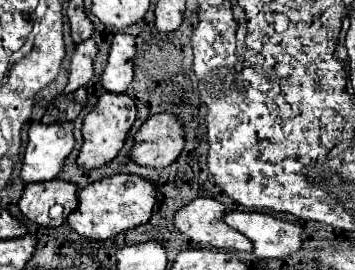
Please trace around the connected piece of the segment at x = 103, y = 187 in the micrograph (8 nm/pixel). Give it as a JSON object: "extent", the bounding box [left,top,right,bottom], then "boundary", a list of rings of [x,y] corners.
{"extent":[67,174,155,240],"boundary":[[[115,174],[111,178],[97,180],[79,192],[77,210],[73,210],[67,216],[67,224],[85,238],[107,240],[125,230],[145,224],[151,218],[153,204],[155,204],[155,186],[149,180],[129,174]]]}

